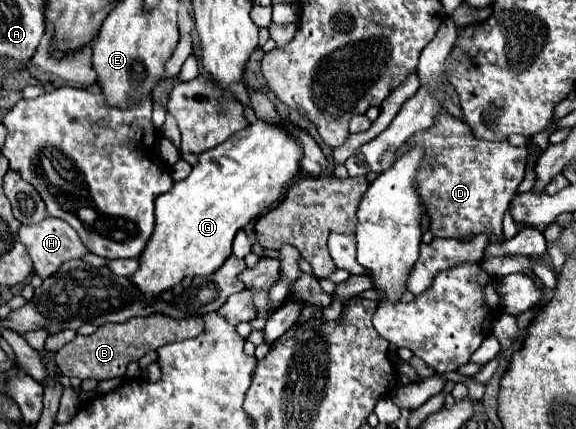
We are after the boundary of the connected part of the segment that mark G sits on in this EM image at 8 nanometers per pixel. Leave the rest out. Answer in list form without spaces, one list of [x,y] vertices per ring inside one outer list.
[[[256,121],[242,131],[236,131],[214,149],[200,153],[198,163],[192,167],[190,175],[174,183],[170,193],[162,193],[154,201],[154,233],[150,237],[150,243],[138,257],[138,271],[128,277],[146,297],[146,303],[150,305],[152,301],[156,301],[164,291],[178,285],[184,277],[204,277],[216,271],[230,257],[234,235],[244,229],[256,215],[268,211],[284,197],[284,191],[294,181],[300,169],[300,159],[302,149],[296,145],[296,141],[284,129],[268,125],[264,121]]]

